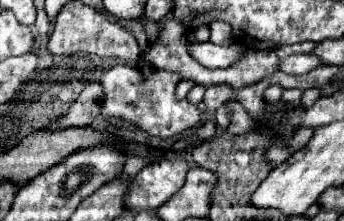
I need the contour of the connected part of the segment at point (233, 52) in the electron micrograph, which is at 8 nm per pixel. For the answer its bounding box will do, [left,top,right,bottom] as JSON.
[187,42,239,68]

